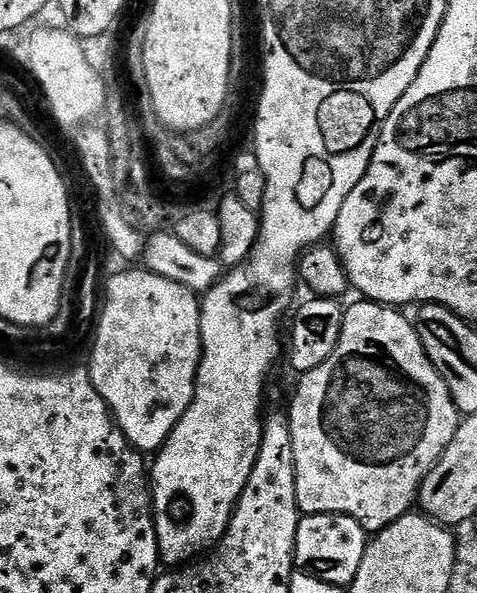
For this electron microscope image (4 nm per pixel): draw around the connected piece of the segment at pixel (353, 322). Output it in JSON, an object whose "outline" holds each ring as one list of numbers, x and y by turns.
{"outline":[[358,302,344,310,341,337,337,341,337,349,333,349,333,353,329,353,329,357,325,361,321,361,321,365,317,365,317,369,302,372,300,379,303,380,296,385,295,396,291,399,289,414,293,457,296,465,296,503,303,515,348,515,357,520,368,533,378,533,396,523,402,515,408,514,416,506,419,498,419,486,437,465,437,461,443,456,445,449,449,449,449,441,453,441,461,422,461,412,456,407,445,381,429,361,429,357,421,345,421,337,415,332,414,322,408,316,406,319,402,310,382,303]]}

